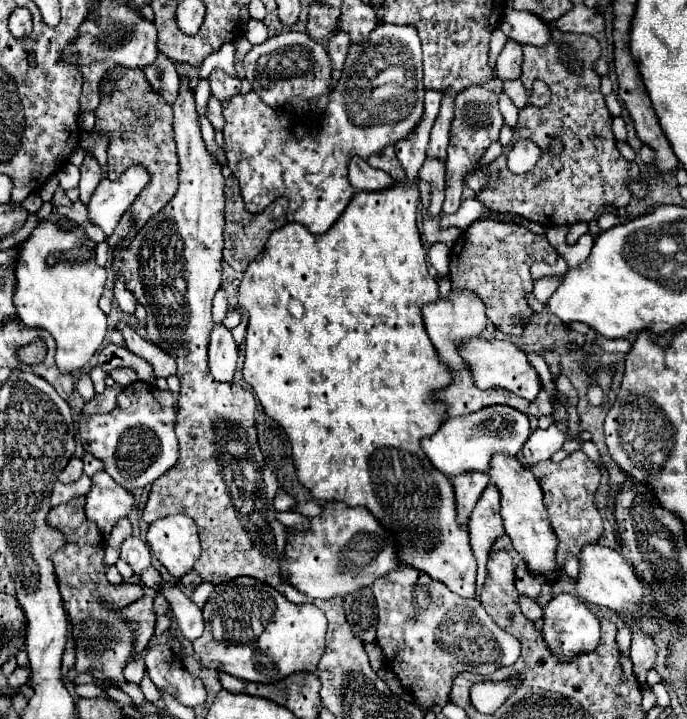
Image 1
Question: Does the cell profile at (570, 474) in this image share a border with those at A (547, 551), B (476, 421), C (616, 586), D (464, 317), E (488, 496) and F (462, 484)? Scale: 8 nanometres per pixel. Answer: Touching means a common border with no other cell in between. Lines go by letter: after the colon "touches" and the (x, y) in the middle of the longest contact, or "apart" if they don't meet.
A: touches (547, 516)
B: apart
C: touches (584, 544)
D: apart
E: apart
F: apart

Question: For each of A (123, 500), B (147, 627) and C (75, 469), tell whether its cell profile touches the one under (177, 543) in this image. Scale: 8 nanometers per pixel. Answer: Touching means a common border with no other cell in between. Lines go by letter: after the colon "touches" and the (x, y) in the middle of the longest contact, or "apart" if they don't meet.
A: apart
B: apart
C: apart

